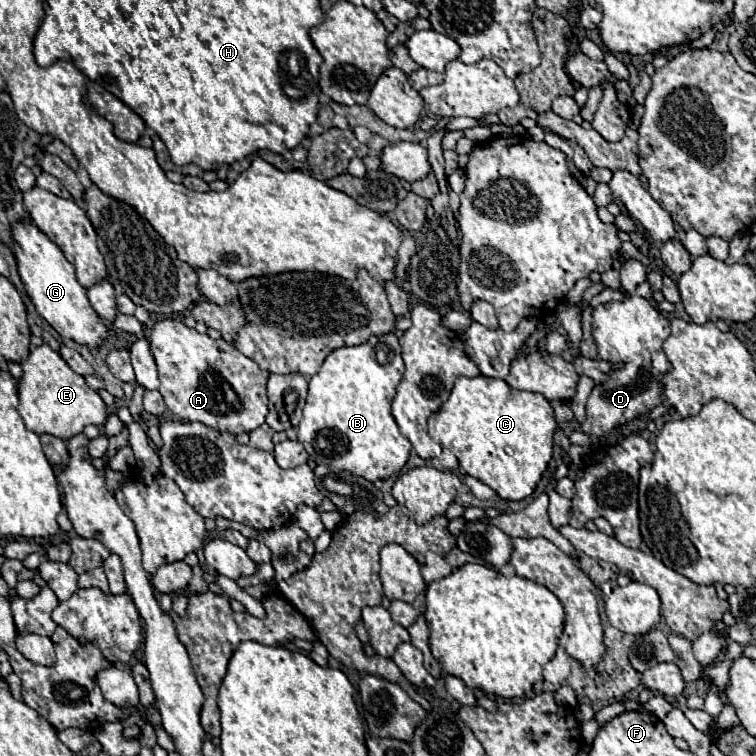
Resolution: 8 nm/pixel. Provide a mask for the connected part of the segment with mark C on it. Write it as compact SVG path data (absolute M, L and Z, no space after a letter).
M460 376L450 392L450 398L428 418L428 432L430 438L440 442L444 448L452 450L460 462L460 468L468 474L478 478L480 482L488 484L500 498L504 500L522 500L528 498L536 484L542 478L550 458L552 458L552 436L556 430L554 410L550 402L534 392L520 392L508 388L508 384L500 378L476 376L466 378Z

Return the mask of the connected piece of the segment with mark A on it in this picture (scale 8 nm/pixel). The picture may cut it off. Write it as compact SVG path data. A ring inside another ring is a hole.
M174 318L158 320L148 330L148 340L160 376L158 392L168 410L180 420L202 422L232 434L252 432L264 424L268 414L268 372L260 370L254 360L238 352L234 344L222 338L212 340L208 334L200 334Z

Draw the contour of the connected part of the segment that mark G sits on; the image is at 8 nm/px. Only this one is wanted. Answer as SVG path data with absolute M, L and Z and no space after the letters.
M16 222L12 226L12 240L14 240L14 256L18 262L20 278L26 286L26 294L34 302L40 316L62 336L70 338L76 344L84 344L90 350L100 348L108 338L110 330L102 322L102 318L94 312L94 308L88 302L86 288L82 288L76 280L74 266L66 260L62 250L48 240L32 222Z

